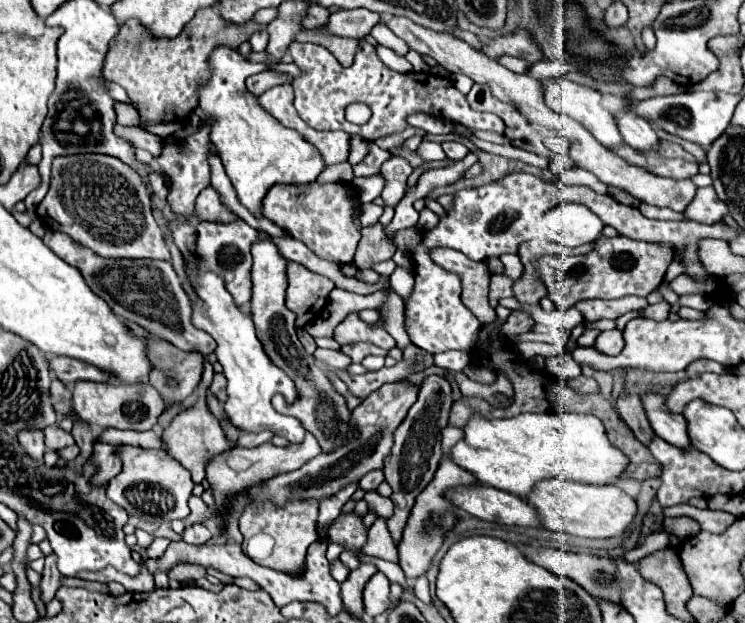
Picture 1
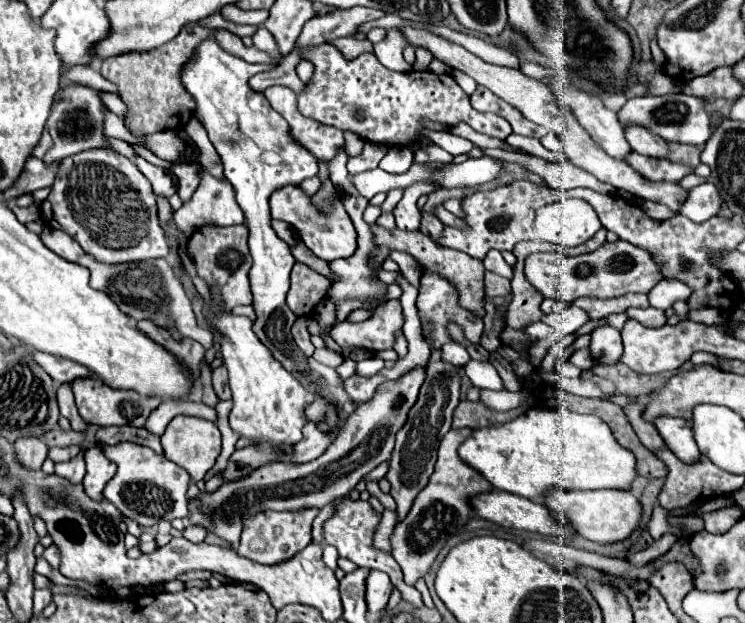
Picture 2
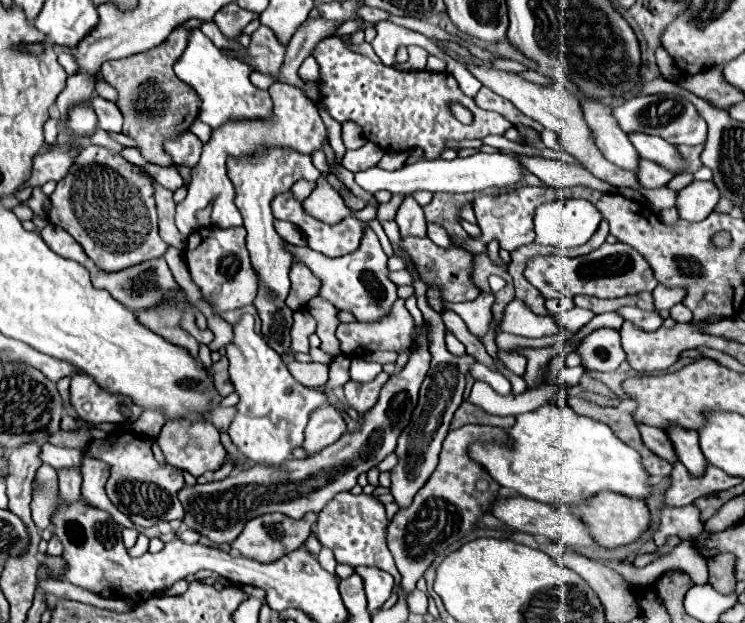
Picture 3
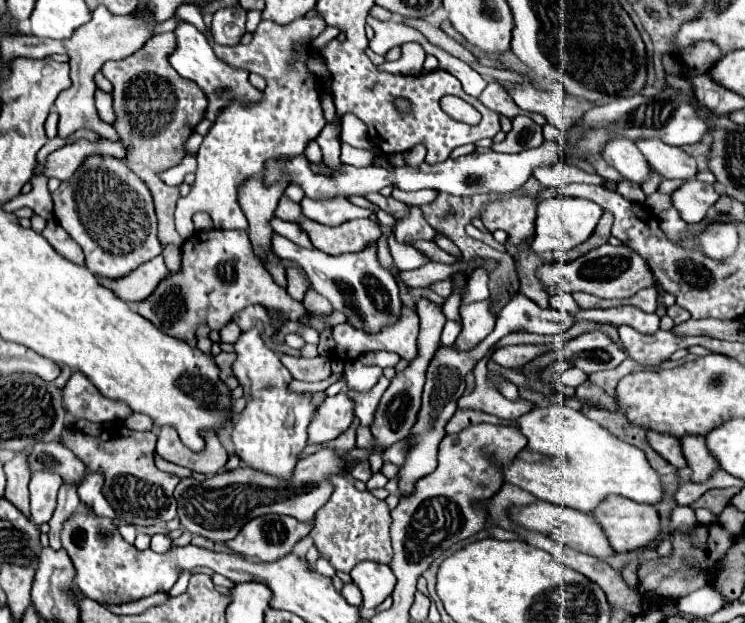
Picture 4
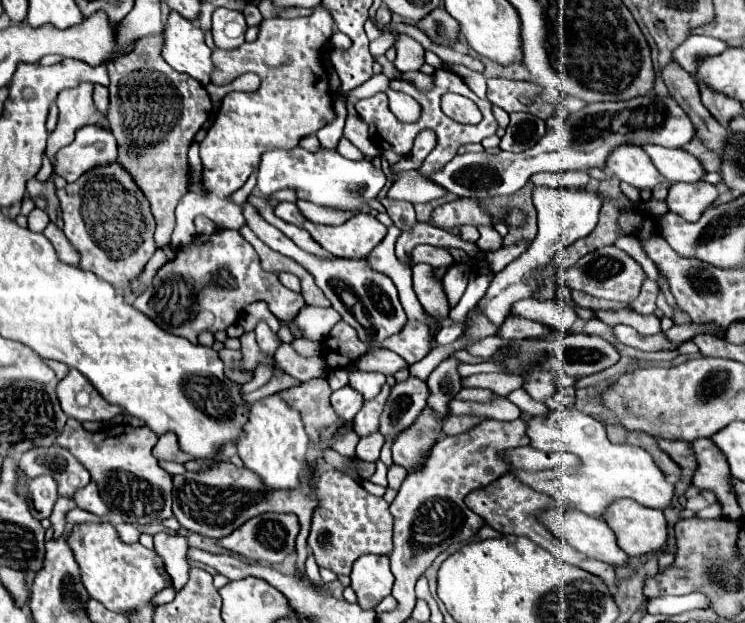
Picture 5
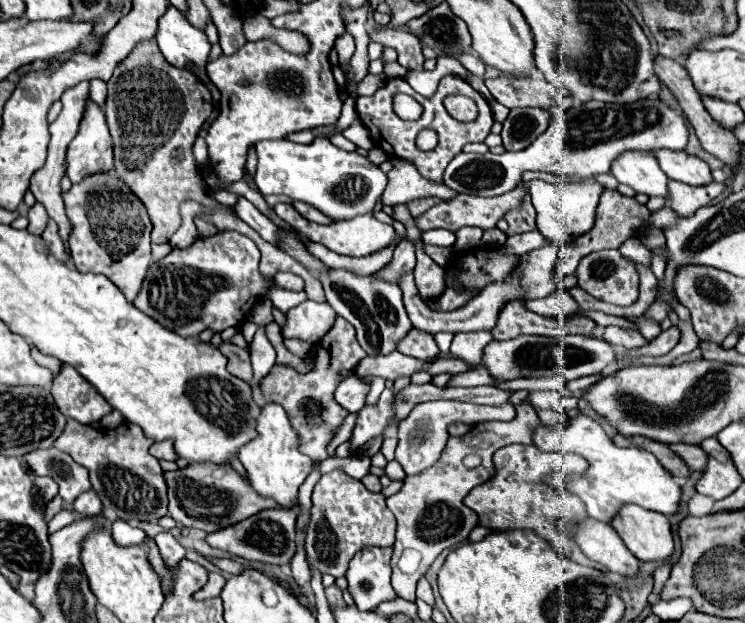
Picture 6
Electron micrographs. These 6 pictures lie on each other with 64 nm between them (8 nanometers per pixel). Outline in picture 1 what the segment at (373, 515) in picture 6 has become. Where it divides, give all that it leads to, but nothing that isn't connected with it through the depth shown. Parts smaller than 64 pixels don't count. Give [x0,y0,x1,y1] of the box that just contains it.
[328,514,408,588]

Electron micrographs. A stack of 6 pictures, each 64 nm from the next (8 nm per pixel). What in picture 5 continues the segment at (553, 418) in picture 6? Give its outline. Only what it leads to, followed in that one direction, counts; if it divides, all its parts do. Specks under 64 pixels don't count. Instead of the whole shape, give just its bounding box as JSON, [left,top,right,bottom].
[508,388,548,416]

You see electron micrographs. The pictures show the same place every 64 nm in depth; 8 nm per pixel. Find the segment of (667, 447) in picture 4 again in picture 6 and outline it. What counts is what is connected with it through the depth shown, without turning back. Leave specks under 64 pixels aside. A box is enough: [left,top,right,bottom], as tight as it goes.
[670,444,706,470]

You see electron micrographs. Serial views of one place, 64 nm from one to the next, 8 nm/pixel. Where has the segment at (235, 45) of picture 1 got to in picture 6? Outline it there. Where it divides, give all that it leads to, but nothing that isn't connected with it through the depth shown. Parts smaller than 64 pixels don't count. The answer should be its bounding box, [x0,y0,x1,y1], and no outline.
[104,37,216,244]

